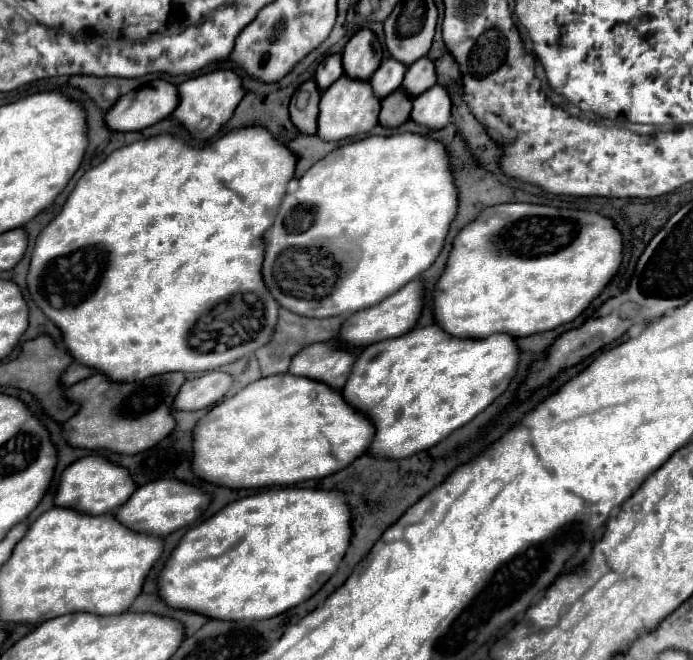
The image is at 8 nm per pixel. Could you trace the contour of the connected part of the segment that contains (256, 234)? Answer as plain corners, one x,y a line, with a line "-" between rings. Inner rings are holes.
265,128
233,130
221,136
219,140
209,142
203,148
191,148
183,140
169,134
139,140
125,148
119,148
111,152
101,164
93,166
79,178
67,202
63,204
61,212
37,236
27,276
27,288
31,300
61,330
67,352
79,364
87,364
89,368
95,368
93,364
97,358
95,370
105,374
109,380
139,382
149,376
167,372
183,372
183,374
207,372
231,364
243,356
249,356
251,352
269,342
273,328
277,324
279,304
267,292
261,278
261,264
265,254
263,234
273,224
281,198
287,192
287,182
293,178
293,172
295,172
293,152
289,152
283,144
279,144

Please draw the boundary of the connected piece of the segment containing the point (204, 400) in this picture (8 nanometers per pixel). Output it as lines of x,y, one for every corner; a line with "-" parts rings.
209,372
187,380
173,400
175,410
203,410
225,396
231,376
225,372

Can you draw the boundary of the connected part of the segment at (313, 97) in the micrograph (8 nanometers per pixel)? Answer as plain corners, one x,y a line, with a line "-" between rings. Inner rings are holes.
307,80
305,84
301,84
301,92
307,92
307,94
299,94
297,90
291,98
291,104
289,104
291,122
301,134
315,134
317,116
319,116
319,98
321,98
315,80

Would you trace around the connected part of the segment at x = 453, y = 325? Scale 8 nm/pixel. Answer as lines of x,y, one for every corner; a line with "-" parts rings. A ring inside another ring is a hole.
499,204
485,208
471,224
467,224
453,240
453,248
447,258
447,266
441,274
441,278
435,284
433,292
433,318
439,328
447,328
451,336
471,336
473,340
491,336
495,332
507,332
509,336
523,338
531,334
539,334
545,330
553,330
561,324
573,322
581,312
587,310
587,306
601,294
601,290
609,284
609,280
615,276
615,272
621,266
621,250
623,250
623,240
619,230
609,218
603,218
593,212
585,210
567,210
567,208
551,208
551,206
537,206
537,204

